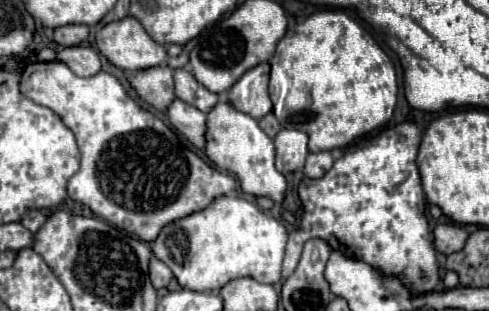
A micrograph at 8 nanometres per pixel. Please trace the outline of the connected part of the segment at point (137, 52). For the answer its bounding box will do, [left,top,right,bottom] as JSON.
[97,17,167,71]

